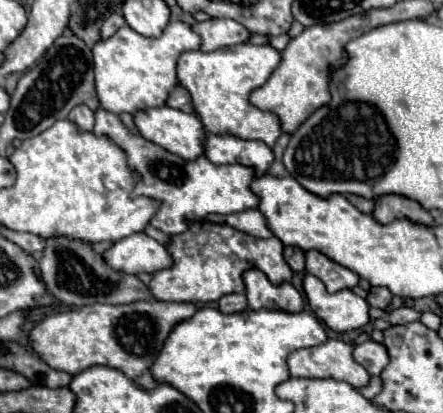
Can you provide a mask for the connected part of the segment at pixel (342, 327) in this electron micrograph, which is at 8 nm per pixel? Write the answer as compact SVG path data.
M306 274L304 292L314 314L334 332L350 332L370 324L368 302L356 296L352 290L328 294L316 276Z

